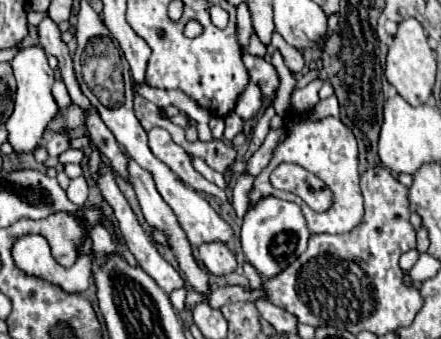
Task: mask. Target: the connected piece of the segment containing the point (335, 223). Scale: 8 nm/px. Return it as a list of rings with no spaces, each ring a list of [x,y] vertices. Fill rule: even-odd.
[[[298,114],[292,118],[292,122],[286,128],[286,140],[276,148],[274,158],[270,160],[268,168],[256,178],[254,182],[254,190],[252,190],[252,202],[256,202],[260,196],[276,196],[282,200],[292,200],[296,202],[308,222],[308,228],[312,234],[316,232],[326,232],[326,234],[344,234],[350,232],[364,214],[362,208],[362,194],[360,194],[360,186],[358,186],[358,146],[356,146],[356,138],[354,134],[334,116],[324,118],[324,120],[310,120],[308,114]],[[284,162],[292,162],[298,164],[302,168],[306,168],[308,172],[316,174],[320,180],[324,180],[324,184],[332,190],[334,194],[334,204],[328,212],[314,212],[300,196],[292,194],[292,192],[284,192],[284,190],[276,190],[270,184],[270,172],[284,164]]]

